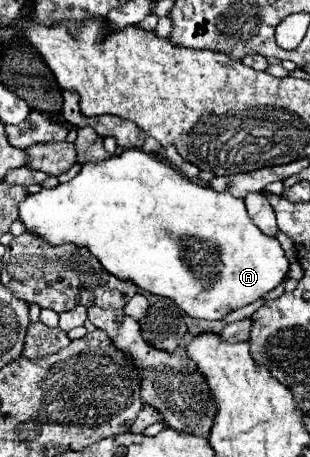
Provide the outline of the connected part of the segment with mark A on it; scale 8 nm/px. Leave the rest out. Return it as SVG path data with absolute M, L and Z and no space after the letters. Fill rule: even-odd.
M125 150L123 154L117 154L117 156L111 156L109 160L103 160L103 162L97 162L97 164L91 164L91 162L85 162L83 168L79 170L79 174L69 180L69 182L63 182L59 184L57 188L53 190L47 190L43 188L41 192L37 194L29 194L21 206L19 206L19 220L25 224L27 230L33 230L37 232L39 236L43 236L49 244L53 246L59 246L59 244L65 244L65 242L73 242L77 246L87 246L91 250L91 254L95 258L99 258L99 262L103 264L103 268L113 276L117 278L123 278L123 280L131 280L135 282L139 288L151 292L151 294L157 294L157 296L167 296L171 298L181 310L185 310L189 316L193 318L203 318L203 320L221 320L225 318L229 312L237 310L237 308L243 308L259 298L263 298L267 292L271 292L273 288L277 288L285 276L287 276L287 270L289 270L289 262L285 258L285 252L281 248L281 244L277 242L277 238L271 238L271 236L265 236L255 224L253 220L249 218L247 210L245 210L245 204L241 198L235 198L231 196L229 192L215 192L213 188L209 186L199 186L199 182L193 182L189 178L183 178L183 174L179 174L175 168L171 168L165 160L153 156L153 154L145 154L143 150Z

